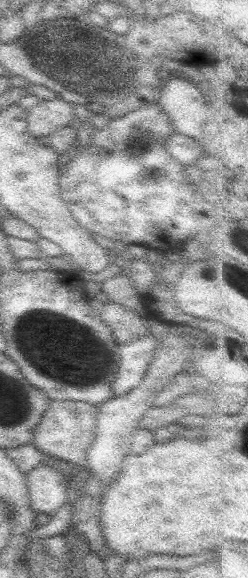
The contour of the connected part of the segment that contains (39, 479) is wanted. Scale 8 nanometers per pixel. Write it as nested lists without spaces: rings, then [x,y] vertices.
[[[40,462],[27,473],[30,507],[35,513],[54,514],[58,507],[66,503],[68,481],[68,477],[64,477],[59,469]]]

